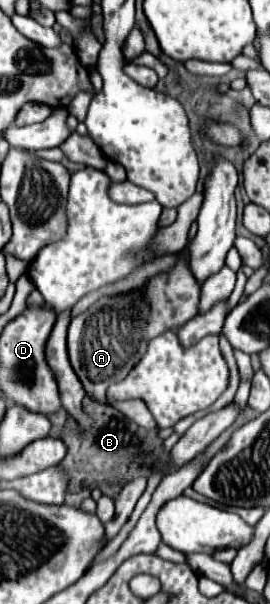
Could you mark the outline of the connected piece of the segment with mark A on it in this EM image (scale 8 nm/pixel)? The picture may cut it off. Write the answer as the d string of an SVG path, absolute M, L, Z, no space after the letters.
M182 251L170 271L154 275L142 289L100 297L84 313L72 317L68 327L68 357L86 393L104 399L108 385L124 379L140 361L148 347L148 339L154 339L154 335L162 335L164 331L176 331L198 313L198 303L200 285L190 269L186 269Z

